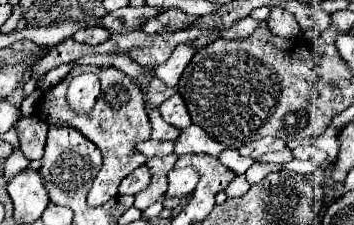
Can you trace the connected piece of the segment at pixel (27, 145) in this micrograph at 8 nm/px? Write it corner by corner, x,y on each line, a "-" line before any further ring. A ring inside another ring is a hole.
36,115
22,117
16,123
16,133
18,133
18,141
20,141
20,149
24,157
30,161
40,159
44,153
44,143
46,143
46,133
48,133
46,123
38,121

